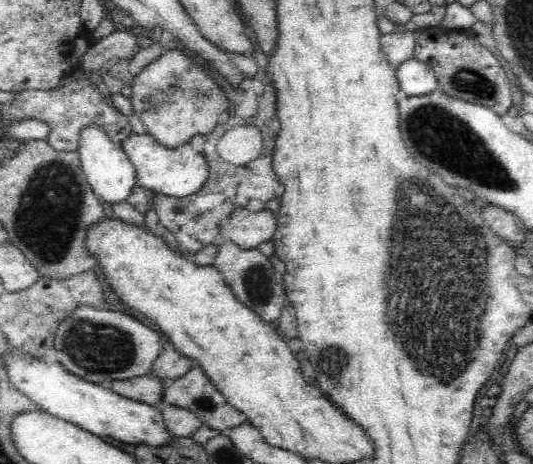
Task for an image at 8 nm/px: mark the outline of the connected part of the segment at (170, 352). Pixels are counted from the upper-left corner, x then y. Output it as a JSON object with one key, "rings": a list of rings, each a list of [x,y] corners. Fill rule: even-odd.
{"rings":[[[168,341],[163,345],[159,357],[153,362],[148,374],[168,384],[183,377],[191,369],[193,363],[194,361],[181,355],[177,348]]]}

